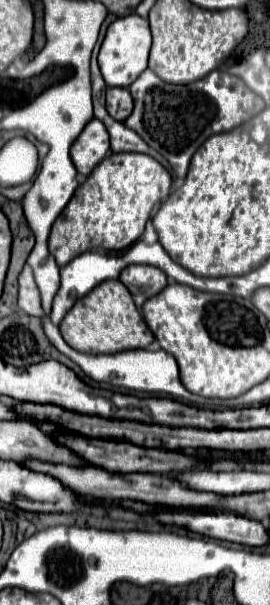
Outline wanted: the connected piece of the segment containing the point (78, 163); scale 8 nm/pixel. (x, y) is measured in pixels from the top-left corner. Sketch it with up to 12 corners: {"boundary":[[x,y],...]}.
{"boundary":[[93,118],[71,144],[71,160],[87,176],[107,154],[109,134]]}

